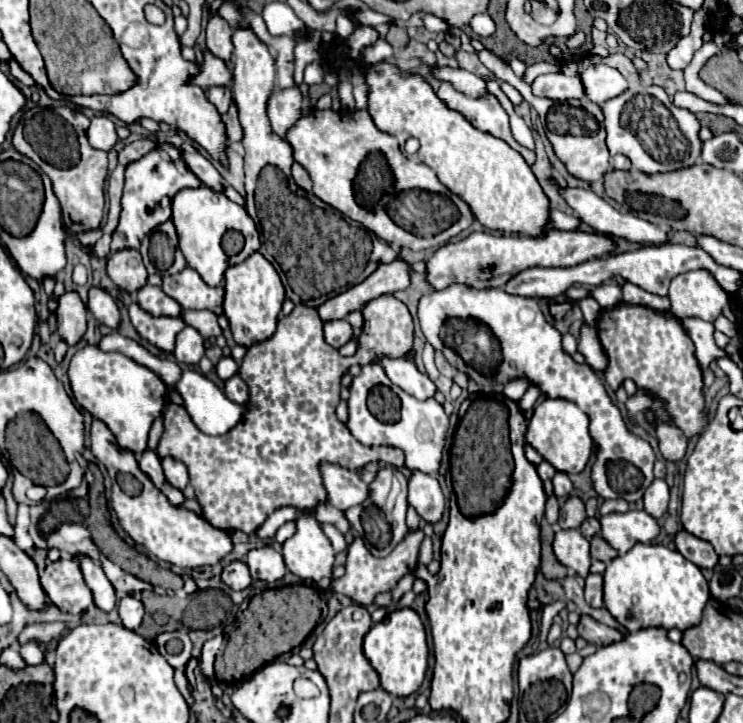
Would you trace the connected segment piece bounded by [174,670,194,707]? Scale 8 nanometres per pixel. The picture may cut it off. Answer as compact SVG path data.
M180 670L174 671L174 681L177 688L180 690L181 694L184 696L188 706L192 706L194 704L194 698L189 689L189 683L185 676L185 673Z

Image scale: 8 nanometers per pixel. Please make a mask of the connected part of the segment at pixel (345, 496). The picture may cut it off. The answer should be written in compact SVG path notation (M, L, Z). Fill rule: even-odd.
M322 462L320 472L330 504L338 510L348 510L350 506L362 504L362 500L366 500L368 484L360 480L358 472L330 462Z

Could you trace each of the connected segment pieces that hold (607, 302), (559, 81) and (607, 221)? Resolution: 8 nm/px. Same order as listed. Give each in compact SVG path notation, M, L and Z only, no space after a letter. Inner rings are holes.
M602 284L592 290L592 296L602 308L608 308L608 310L622 302L622 290L616 284Z
M562 72L538 76L532 82L532 92L534 92L534 96L552 98L552 100L558 100L558 102L586 96L582 82L580 82L580 76L566 76Z
M558 188L560 196L566 200L566 204L576 212L576 216L580 216L590 228L594 228L596 232L602 232L602 234L612 234L616 238L626 238L630 242L642 242L642 244L662 244L666 242L666 230L642 220L642 218L636 218L632 214L622 214L618 212L616 208L612 208L604 198L600 198L598 194L594 194L592 190L586 190L586 188Z

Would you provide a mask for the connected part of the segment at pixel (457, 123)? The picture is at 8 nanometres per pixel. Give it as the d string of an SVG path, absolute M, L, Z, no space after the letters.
M378 62L376 66L372 66L372 70L366 72L366 82L370 86L368 112L374 124L380 130L400 138L402 142L406 138L418 138L420 140L418 160L430 166L436 172L438 180L470 206L474 218L484 228L504 234L520 234L520 236L534 236L534 238L544 236L546 224L550 220L550 200L544 194L542 186L538 184L526 160L516 150L512 150L504 140L476 130L462 114L442 104L436 92L430 88L430 84L426 84L420 76L404 76L396 66Z

